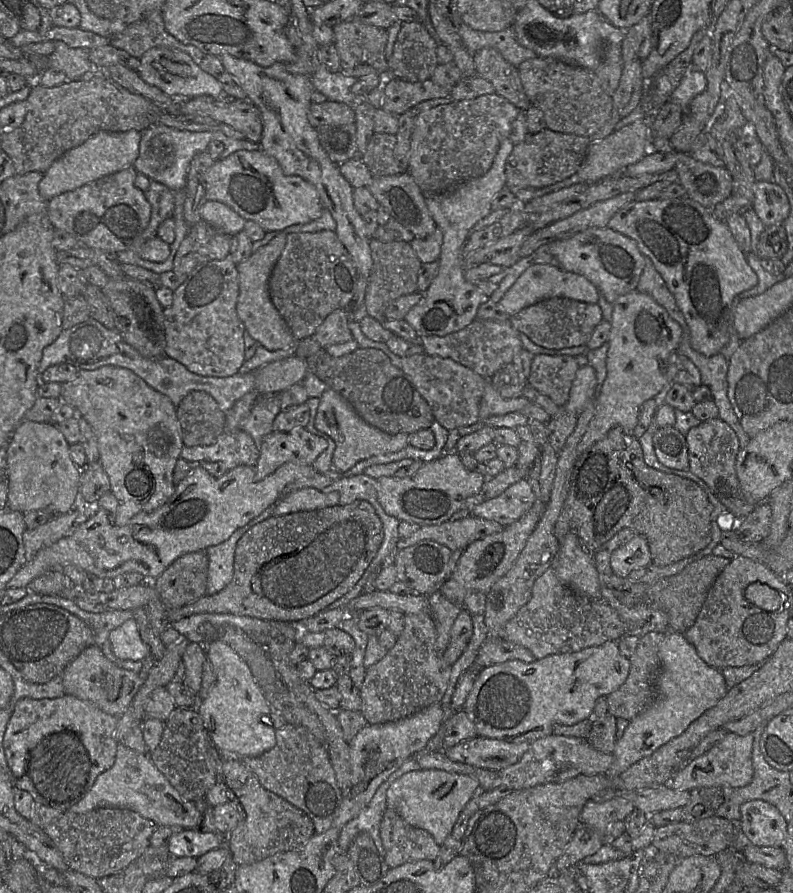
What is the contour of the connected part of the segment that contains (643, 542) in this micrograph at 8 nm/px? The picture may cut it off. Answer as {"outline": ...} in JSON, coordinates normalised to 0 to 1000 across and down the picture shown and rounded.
{"outline":[[[802,598],[794,606],[774,616],[769,622],[772,642],[789,647],[798,638],[815,636],[821,632],[818,610],[813,601]]]}

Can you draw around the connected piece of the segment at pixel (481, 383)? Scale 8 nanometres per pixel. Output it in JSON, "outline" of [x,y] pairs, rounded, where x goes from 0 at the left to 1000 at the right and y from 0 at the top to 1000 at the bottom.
{"outline":[[[526,396],[506,400],[506,414],[516,421],[546,460],[550,471],[564,483],[604,471],[605,450],[615,424],[570,402]]]}

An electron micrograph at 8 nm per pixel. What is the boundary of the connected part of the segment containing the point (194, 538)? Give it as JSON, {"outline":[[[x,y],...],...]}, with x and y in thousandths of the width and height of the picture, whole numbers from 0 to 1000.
{"outline":[[[362,517],[354,521],[342,532],[323,540],[322,524],[301,521],[288,526],[279,534],[270,534],[251,520],[243,520],[236,533],[221,543],[218,554],[213,560],[192,573],[175,573],[156,589],[146,589],[136,582],[132,571],[117,570],[116,577],[105,585],[92,598],[81,601],[64,611],[52,615],[44,624],[20,641],[9,653],[9,660],[33,657],[44,647],[69,638],[77,638],[82,633],[96,633],[107,641],[124,646],[144,646],[164,641],[178,642],[185,649],[195,649],[218,628],[231,620],[257,617],[286,605],[295,595],[309,589],[328,577],[334,570],[356,559],[356,550],[363,543],[380,535],[396,534],[402,531],[395,521],[378,521]]]}

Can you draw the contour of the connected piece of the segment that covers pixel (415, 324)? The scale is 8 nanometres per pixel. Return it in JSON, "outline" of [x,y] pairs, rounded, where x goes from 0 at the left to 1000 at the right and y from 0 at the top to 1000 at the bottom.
{"outline":[[[642,155],[636,156],[619,188],[609,197],[589,203],[565,215],[536,218],[536,227],[552,256],[559,261],[559,273],[551,310],[535,328],[530,339],[509,356],[527,376],[559,377],[584,370],[600,357],[604,344],[617,336],[598,318],[585,311],[583,279],[598,254],[619,239],[624,219],[638,209],[638,180],[647,163]]]}

